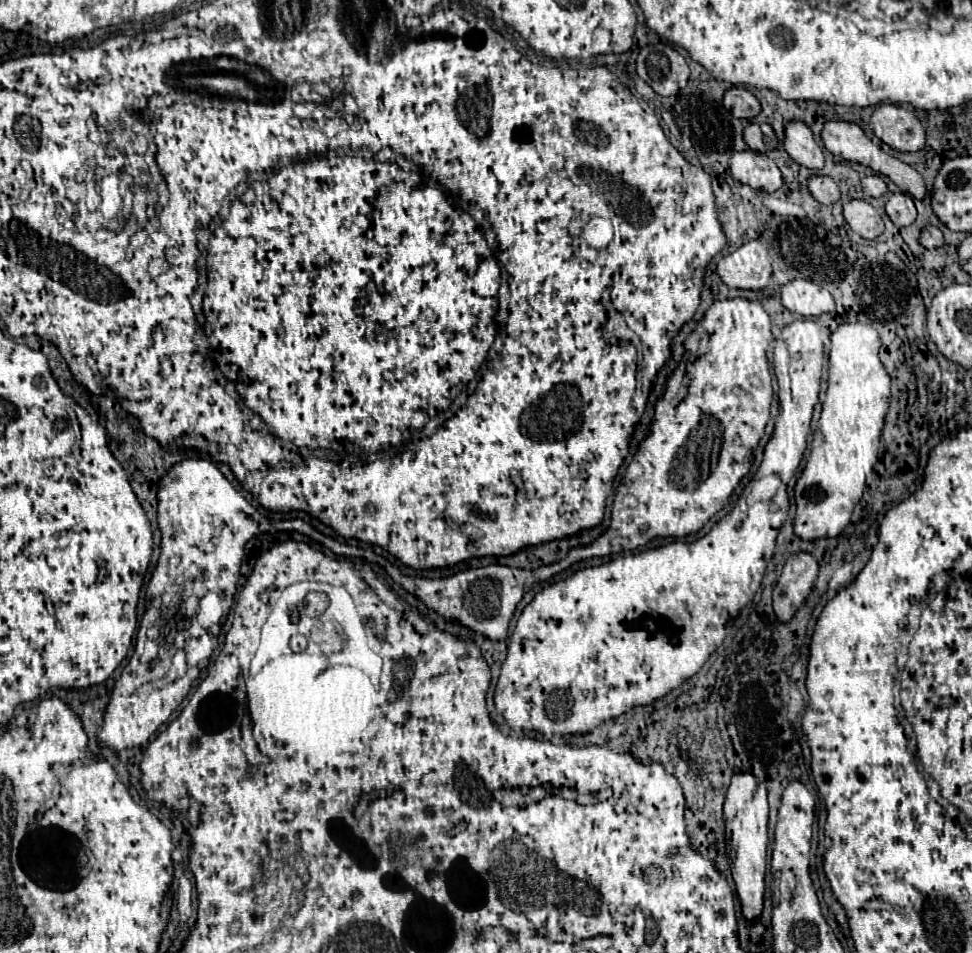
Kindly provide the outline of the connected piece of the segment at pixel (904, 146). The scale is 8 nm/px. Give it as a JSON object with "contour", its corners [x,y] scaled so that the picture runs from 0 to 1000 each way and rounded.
{"contour":[[[902,110],[894,133],[908,150],[923,158],[945,158],[952,152],[952,135],[948,127],[939,116],[927,110]]]}

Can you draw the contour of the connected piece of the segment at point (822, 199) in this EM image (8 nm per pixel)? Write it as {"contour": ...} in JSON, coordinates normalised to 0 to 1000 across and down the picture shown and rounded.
{"contour":[[[834,184],[830,196],[832,196],[834,205],[836,205],[843,213],[847,213],[847,215],[855,215],[855,213],[863,211],[863,196],[861,196],[861,192],[859,192],[855,186]]]}

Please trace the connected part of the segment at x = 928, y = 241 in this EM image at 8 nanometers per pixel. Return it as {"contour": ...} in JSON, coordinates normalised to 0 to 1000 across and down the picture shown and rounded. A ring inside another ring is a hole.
{"contour":[[[954,236],[954,238],[950,238],[945,253],[948,253],[950,259],[962,261],[962,259],[968,259],[968,257],[970,257],[970,244],[968,244],[964,238]]]}

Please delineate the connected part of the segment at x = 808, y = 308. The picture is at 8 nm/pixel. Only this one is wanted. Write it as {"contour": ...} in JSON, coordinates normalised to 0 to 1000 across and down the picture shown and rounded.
{"contour":[[[816,293],[810,299],[806,299],[803,316],[814,328],[826,333],[841,333],[859,324],[855,307],[832,293]]]}

